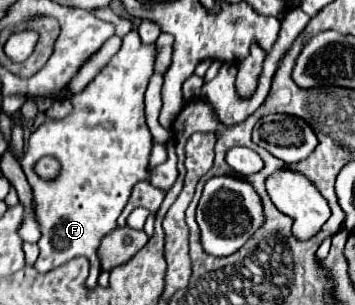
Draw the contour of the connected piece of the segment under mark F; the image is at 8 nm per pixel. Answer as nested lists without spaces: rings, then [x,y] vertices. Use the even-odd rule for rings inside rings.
[[[130,30],[124,36],[120,52],[100,70],[84,92],[72,98],[72,116],[60,122],[46,120],[32,132],[28,152],[20,164],[32,188],[34,214],[42,232],[38,240],[40,256],[34,264],[40,274],[50,272],[76,256],[86,256],[90,260],[86,288],[96,286],[100,274],[97,255],[100,240],[116,228],[116,220],[128,202],[132,186],[148,178],[154,138],[144,120],[144,92],[154,74],[156,54],[156,44],[144,44],[138,30]],[[48,154],[62,164],[60,178],[52,182],[38,178],[32,170],[36,160]]]

